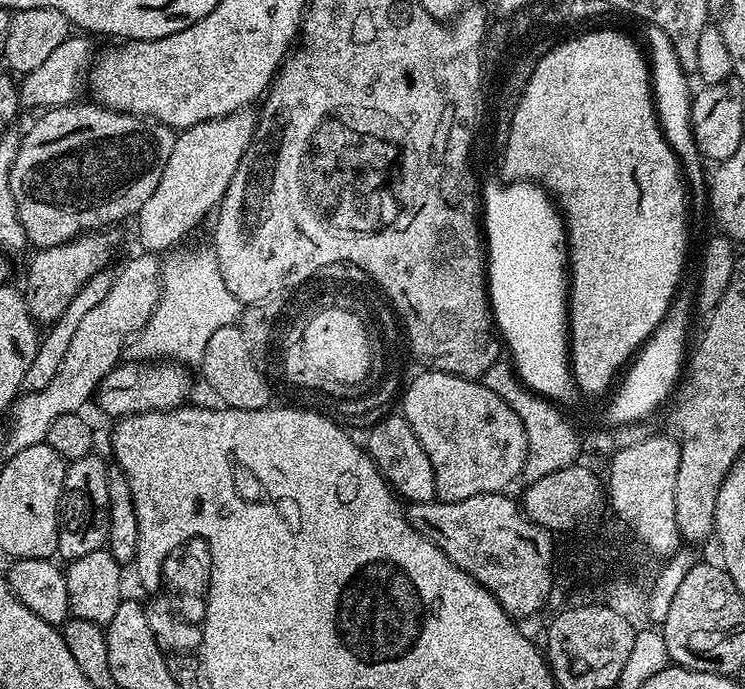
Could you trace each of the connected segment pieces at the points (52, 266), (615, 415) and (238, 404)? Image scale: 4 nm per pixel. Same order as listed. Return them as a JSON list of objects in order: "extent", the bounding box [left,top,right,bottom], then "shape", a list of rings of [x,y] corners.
[{"extent":[22,230,116,326],"shape":[[[108,230],[85,232],[58,246],[41,248],[28,264],[28,277],[24,280],[22,295],[28,313],[40,326],[51,326],[64,313],[70,298],[80,292],[85,282],[98,271],[107,269],[108,259],[116,248],[116,240]]]},{"extent":[606,283,696,426],"shape":[[[683,283],[673,296],[670,307],[659,323],[648,336],[648,340],[631,361],[640,372],[640,364],[644,364],[644,376],[636,376],[636,372],[626,370],[615,391],[609,395],[606,406],[606,418],[614,426],[624,426],[644,419],[650,415],[670,394],[675,384],[681,379],[688,345],[686,340],[690,330],[695,307],[696,284]]]},{"extent":[198,326,273,410],"shape":[[[222,326],[222,330],[214,330],[214,334],[210,334],[210,342],[206,342],[206,354],[202,354],[198,371],[204,375],[209,390],[220,399],[217,401],[221,405],[238,410],[262,410],[273,403],[273,385],[270,382],[268,385],[254,357],[254,351],[247,346],[240,326]]]}]

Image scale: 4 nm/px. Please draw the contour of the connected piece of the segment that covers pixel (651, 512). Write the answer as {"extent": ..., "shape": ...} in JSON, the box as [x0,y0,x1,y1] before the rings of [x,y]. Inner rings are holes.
{"extent":[606,435,682,554],"shape":[[[671,435],[668,436],[648,436],[645,440],[622,449],[608,468],[608,480],[606,476],[607,503],[616,502],[614,508],[619,508],[620,513],[627,517],[629,524],[632,524],[632,533],[643,536],[656,554],[668,551],[671,553],[682,544],[678,530],[678,514],[674,510],[674,482],[678,482],[680,445]]]}

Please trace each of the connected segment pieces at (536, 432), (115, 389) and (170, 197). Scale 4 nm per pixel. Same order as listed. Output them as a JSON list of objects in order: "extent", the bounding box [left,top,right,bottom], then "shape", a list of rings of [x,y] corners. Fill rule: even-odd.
[{"extent":[482,359,582,483],"shape":[[[507,359],[495,360],[490,366],[490,370],[486,370],[486,374],[482,377],[482,383],[490,390],[494,390],[494,394],[498,394],[498,398],[502,398],[502,402],[506,402],[506,406],[510,406],[510,410],[514,410],[514,414],[518,414],[518,418],[522,418],[528,447],[527,462],[524,464],[522,476],[523,479],[526,478],[527,483],[544,478],[555,470],[564,469],[579,459],[578,450],[582,448],[579,435],[576,436],[573,428],[564,422],[560,412],[562,410],[547,397],[533,392],[520,379],[520,373]]]},{"extent":[94,362,192,418],"shape":[[[121,362],[102,378],[94,393],[97,404],[111,418],[133,416],[143,412],[161,412],[179,408],[185,403],[192,380],[188,377],[189,369],[175,362]]]},{"extent":[134,110,258,254],"shape":[[[241,110],[183,129],[162,166],[158,184],[134,217],[141,249],[152,254],[167,253],[188,235],[204,215],[219,205],[234,176],[238,162],[252,140],[258,119],[255,111]]]}]

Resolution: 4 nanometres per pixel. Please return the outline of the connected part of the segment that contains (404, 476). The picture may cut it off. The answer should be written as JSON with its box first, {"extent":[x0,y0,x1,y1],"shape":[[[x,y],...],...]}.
{"extent":[366,414,437,504],"shape":[[[396,414],[378,421],[368,432],[366,451],[368,457],[376,463],[376,468],[384,476],[389,488],[401,501],[408,504],[418,502],[430,504],[437,499],[434,466],[430,466],[430,458],[426,458],[426,450],[422,450],[422,442],[414,438],[414,430],[410,430],[403,415]]]}

